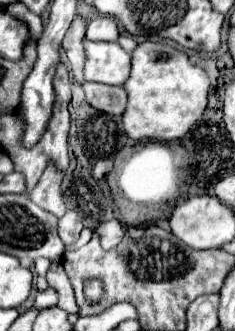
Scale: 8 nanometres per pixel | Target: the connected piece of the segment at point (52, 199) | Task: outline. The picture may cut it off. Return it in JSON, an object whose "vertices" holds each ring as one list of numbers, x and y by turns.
{"vertices":[[48,166,46,172,42,174,40,182,36,184,36,190,32,190,32,194,30,194,34,204,38,204,42,210,54,214,56,218,62,218,66,214,66,206,62,202,62,190,60,190,62,178,64,178,62,172,58,172,54,166]]}

